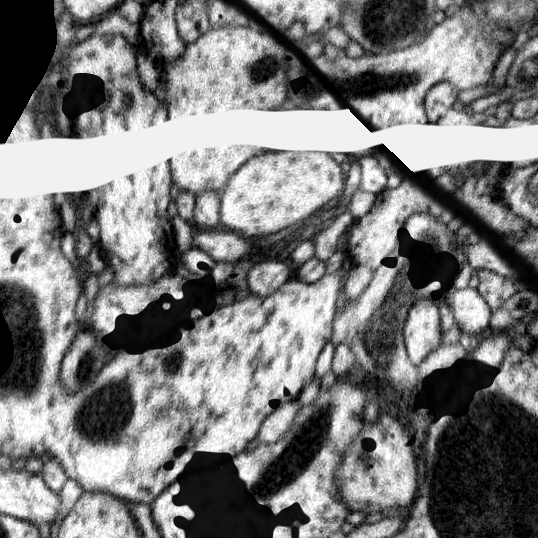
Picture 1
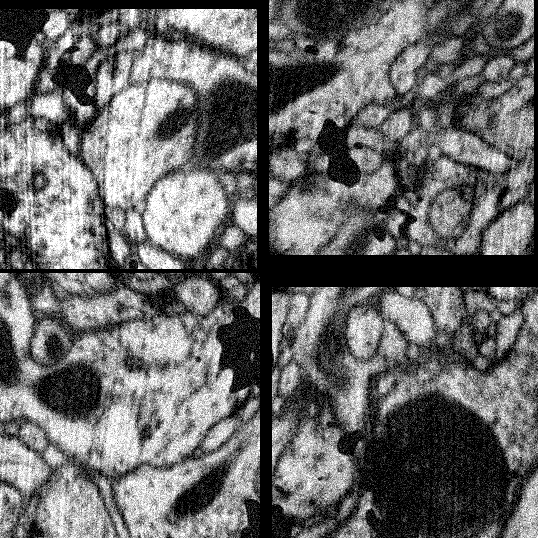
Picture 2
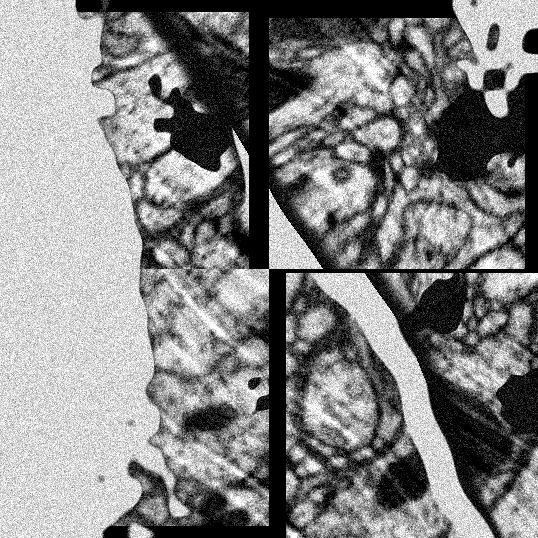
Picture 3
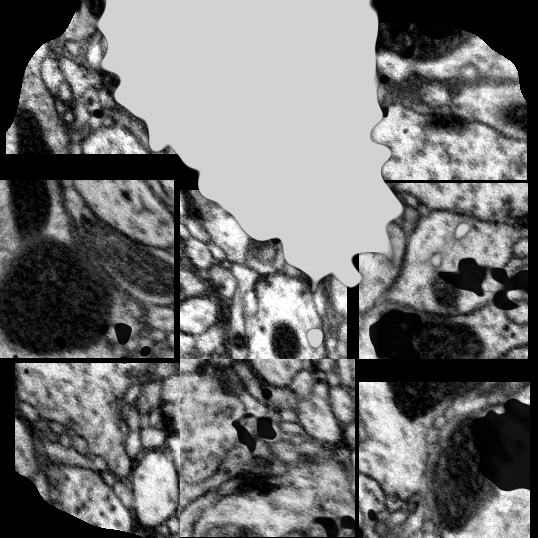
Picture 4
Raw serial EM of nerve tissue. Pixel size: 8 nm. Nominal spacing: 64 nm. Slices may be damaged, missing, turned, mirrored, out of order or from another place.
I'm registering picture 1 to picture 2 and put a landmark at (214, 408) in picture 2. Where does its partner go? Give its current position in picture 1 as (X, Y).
(276, 394)

